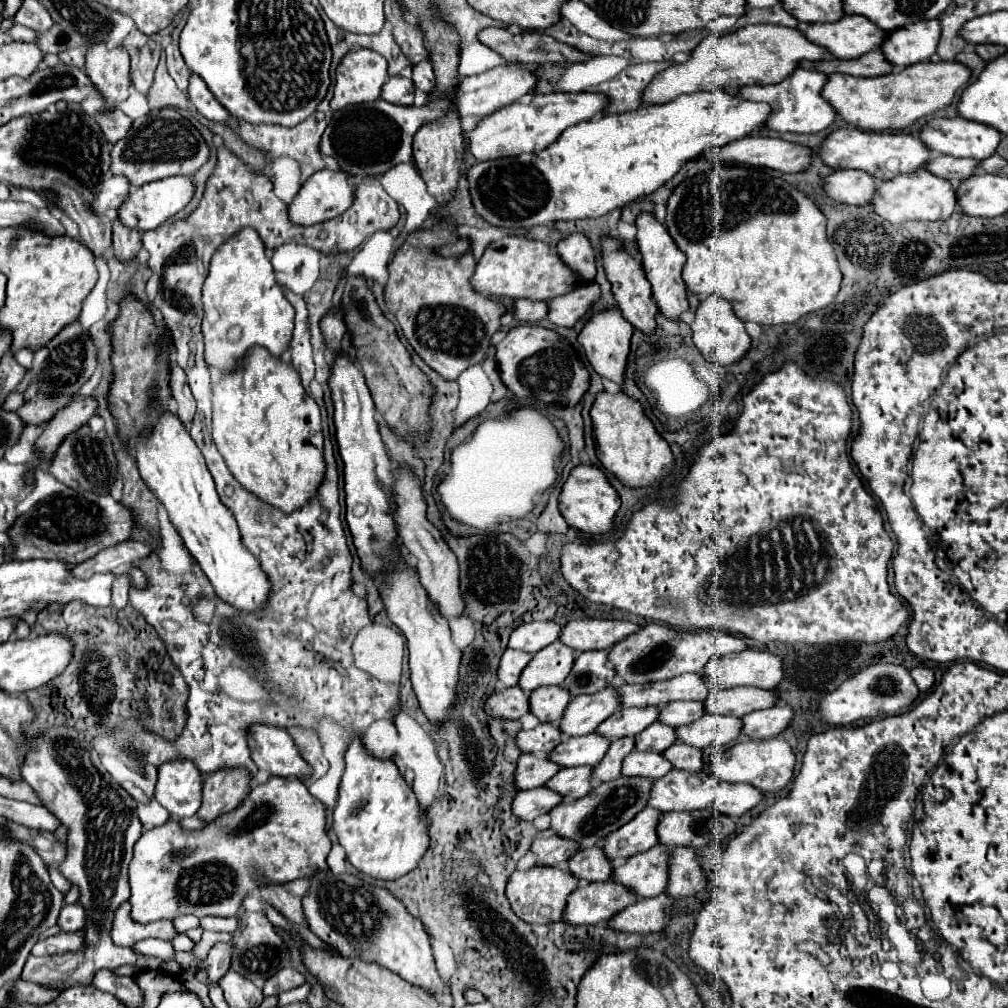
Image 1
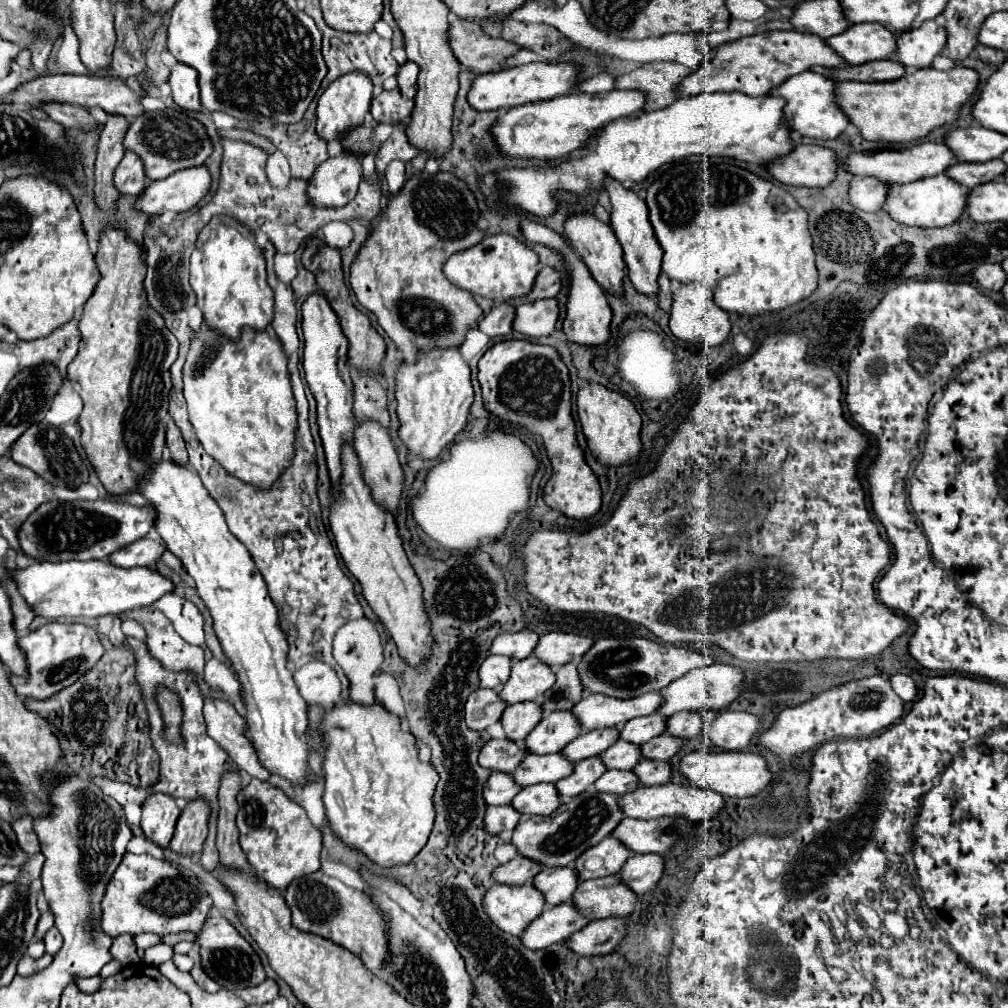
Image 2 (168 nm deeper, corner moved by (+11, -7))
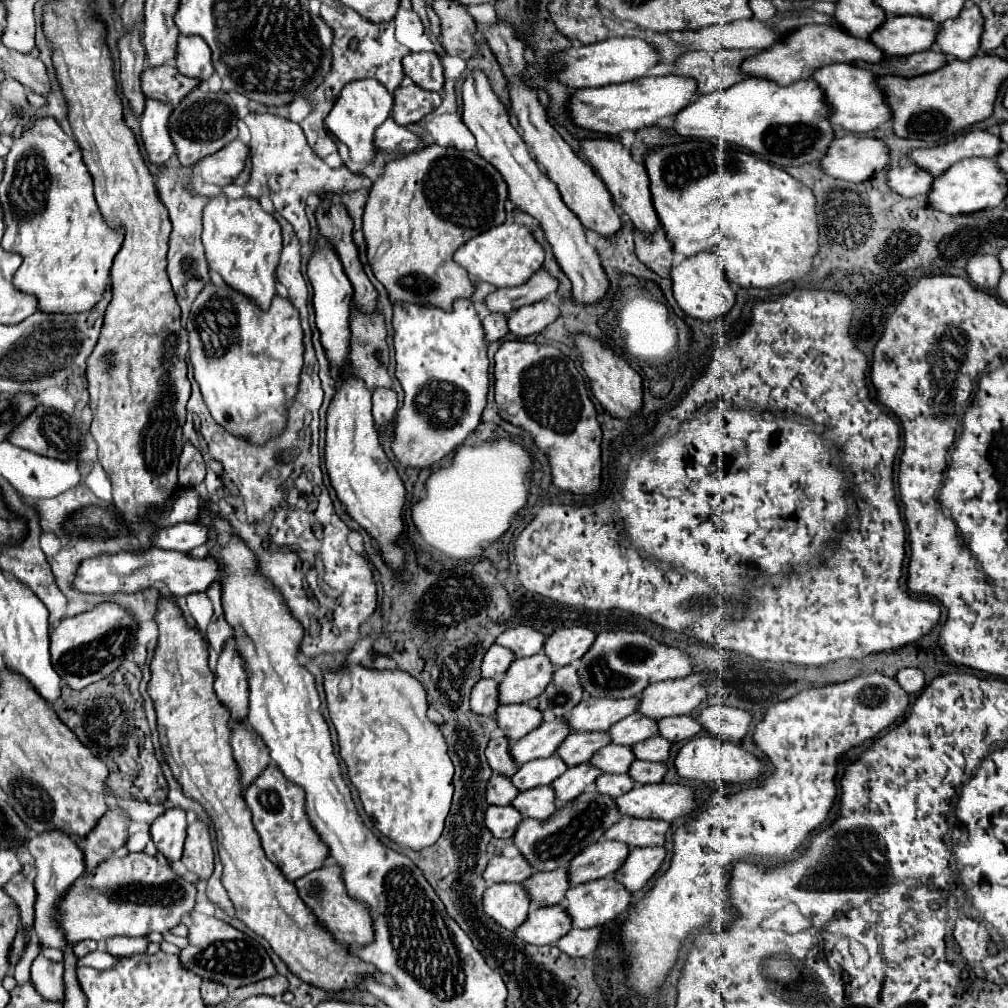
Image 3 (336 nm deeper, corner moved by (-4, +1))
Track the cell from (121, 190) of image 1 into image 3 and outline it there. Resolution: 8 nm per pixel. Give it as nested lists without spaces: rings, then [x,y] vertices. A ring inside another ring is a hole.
[[[147,99],[145,111],[141,115],[141,137],[151,163],[157,167],[175,153],[171,133],[167,133],[167,117],[171,117],[171,109],[173,105],[169,103]]]

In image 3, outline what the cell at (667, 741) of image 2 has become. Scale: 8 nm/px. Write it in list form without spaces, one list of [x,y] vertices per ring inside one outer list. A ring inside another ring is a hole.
[[[655,735],[655,737],[649,737],[647,741],[633,745],[631,751],[635,753],[635,759],[663,763],[669,757],[669,747],[671,747],[671,743],[667,739],[663,739],[661,735]]]

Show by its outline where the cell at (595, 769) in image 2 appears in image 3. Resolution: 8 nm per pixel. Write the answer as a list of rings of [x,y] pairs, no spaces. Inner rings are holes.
[[[581,763],[577,767],[569,767],[559,779],[555,779],[551,783],[553,791],[555,791],[555,801],[557,803],[567,803],[573,801],[575,797],[579,797],[579,793],[583,793],[597,777],[601,775],[599,769],[591,767],[589,763]]]

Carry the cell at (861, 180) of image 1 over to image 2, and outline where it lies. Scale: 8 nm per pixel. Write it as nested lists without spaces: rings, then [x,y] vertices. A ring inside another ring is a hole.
[[[854,177],[848,189],[852,205],[860,211],[876,213],[880,211],[884,199],[888,193],[888,183],[876,179],[876,177]]]

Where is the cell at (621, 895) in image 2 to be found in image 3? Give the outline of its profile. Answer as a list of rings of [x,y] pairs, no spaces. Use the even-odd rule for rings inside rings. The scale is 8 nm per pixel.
[[[605,877],[583,885],[571,885],[563,903],[573,927],[589,929],[605,925],[625,911],[631,903],[631,893],[615,879]]]

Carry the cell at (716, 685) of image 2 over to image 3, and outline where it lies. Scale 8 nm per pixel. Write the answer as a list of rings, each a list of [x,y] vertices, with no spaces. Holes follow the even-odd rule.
[[[697,673],[685,679],[649,685],[639,697],[637,711],[651,719],[687,715],[707,697],[705,681],[709,681],[709,675]]]

